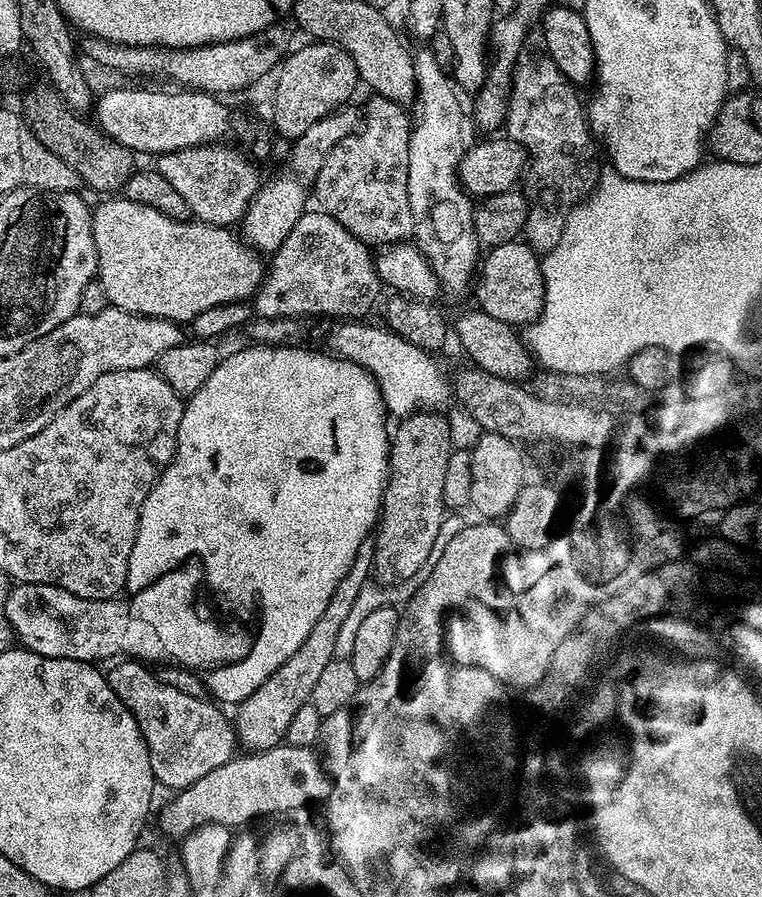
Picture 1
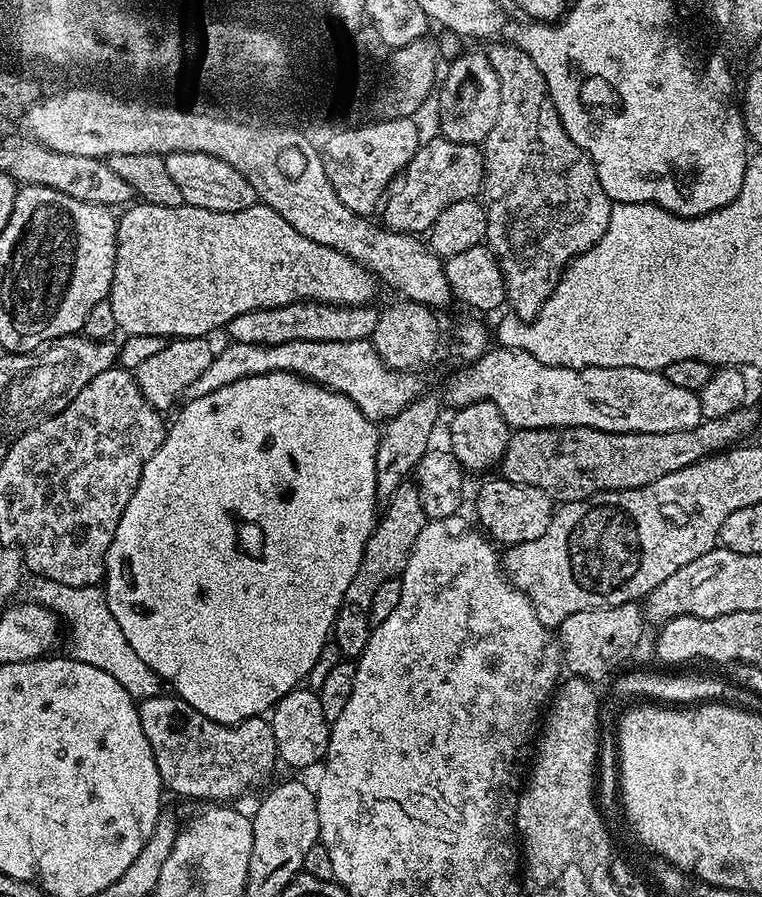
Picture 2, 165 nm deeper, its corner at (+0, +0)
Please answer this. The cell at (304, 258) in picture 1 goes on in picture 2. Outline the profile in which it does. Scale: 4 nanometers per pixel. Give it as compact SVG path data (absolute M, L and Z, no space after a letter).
M301 302L277 308L259 308L238 314L226 326L227 339L238 343L276 344L284 342L354 342L367 340L378 326L379 311L372 306L346 308L339 304Z

